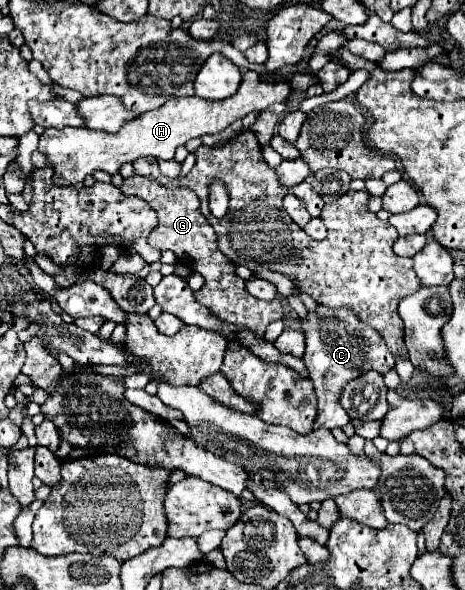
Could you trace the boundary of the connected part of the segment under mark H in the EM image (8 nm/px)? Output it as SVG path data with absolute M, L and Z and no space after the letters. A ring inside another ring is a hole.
M249 70L243 76L243 82L237 90L237 96L229 100L211 102L199 96L191 98L171 98L159 110L145 112L141 118L123 124L119 132L93 132L87 128L49 128L43 132L39 140L39 150L47 152L49 166L55 168L55 184L71 186L83 182L85 176L95 170L103 170L109 174L117 174L125 162L133 162L141 156L153 156L159 160L171 160L175 148L185 144L191 138L199 138L203 134L217 134L231 126L235 120L245 118L251 112L263 112L267 106L275 102L285 102L293 92L289 82L267 82L261 80L257 72Z

